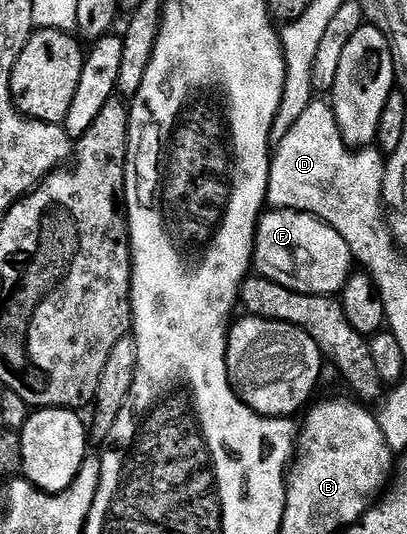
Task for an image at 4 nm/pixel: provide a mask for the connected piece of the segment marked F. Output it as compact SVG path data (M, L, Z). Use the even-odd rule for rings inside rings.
M275 208L272 209L273 212L267 213L265 216L261 217L258 224L257 230L255 232L255 242L253 244L253 260L251 256L251 262L255 264L255 268L258 272L256 272L262 279L269 280L275 282L277 285L283 286L285 289L291 289L293 292L297 293L307 293L311 296L319 296L322 298L332 297L340 295L341 292L344 291L345 284L349 280L352 275L353 263L355 263L355 257L352 255L350 246L345 242L344 238L339 235L334 229L331 227L324 226L319 220L315 219L311 215L306 215L299 211L295 211L292 209L284 209L284 208Z

